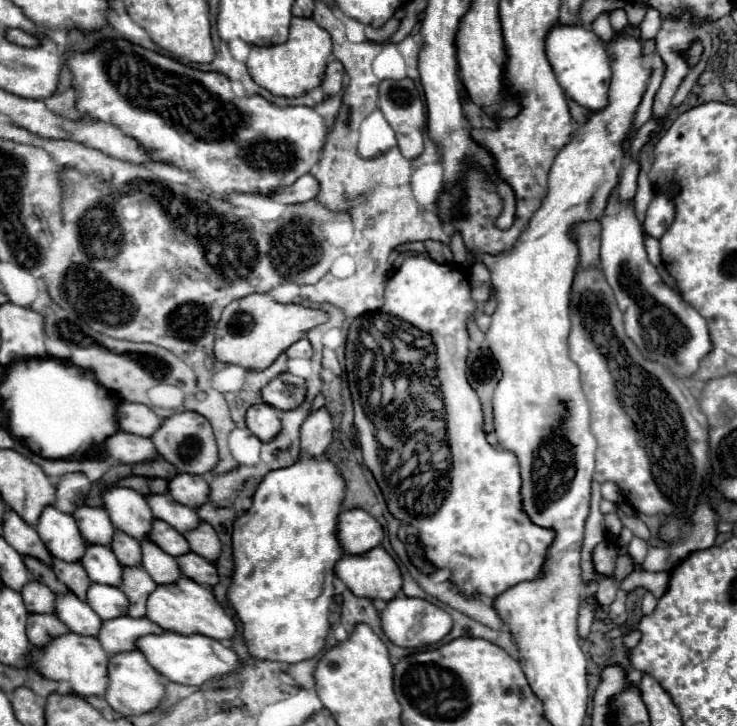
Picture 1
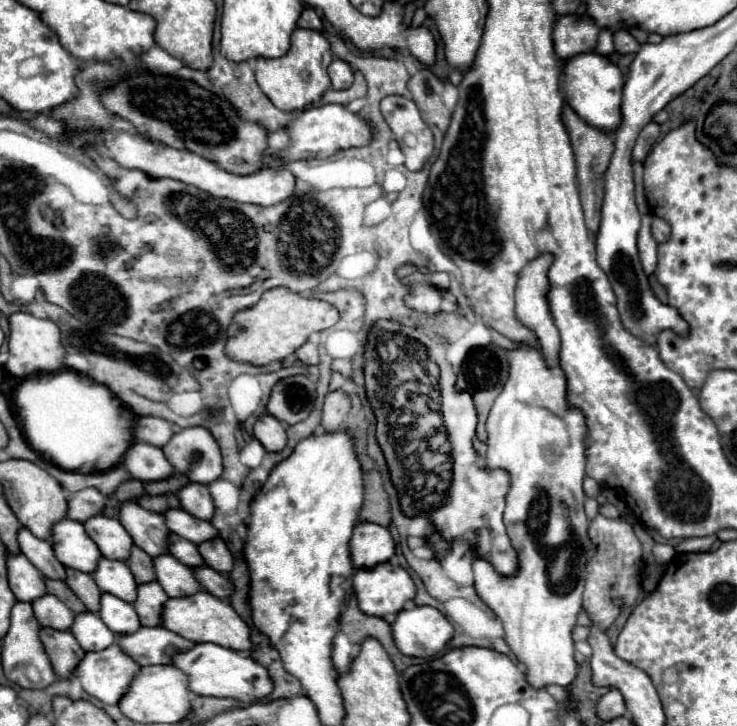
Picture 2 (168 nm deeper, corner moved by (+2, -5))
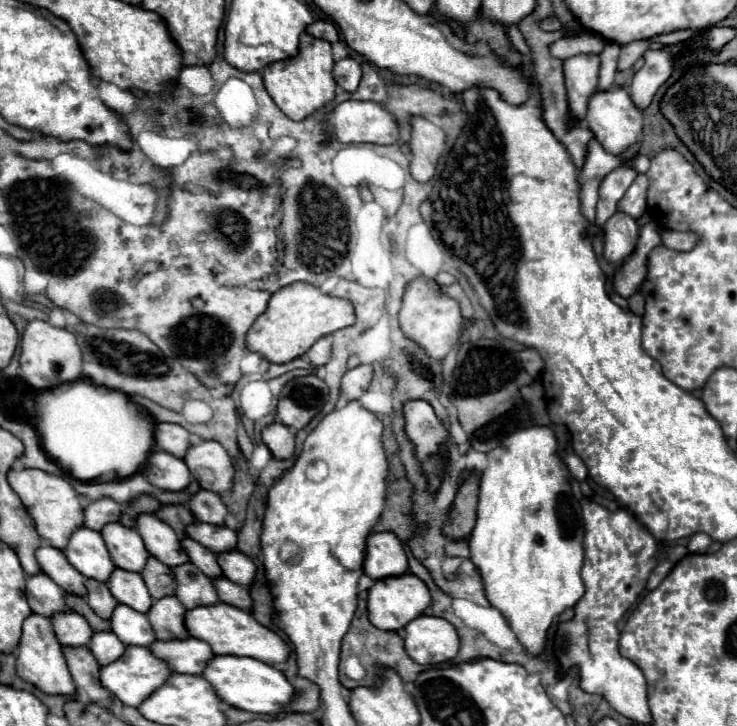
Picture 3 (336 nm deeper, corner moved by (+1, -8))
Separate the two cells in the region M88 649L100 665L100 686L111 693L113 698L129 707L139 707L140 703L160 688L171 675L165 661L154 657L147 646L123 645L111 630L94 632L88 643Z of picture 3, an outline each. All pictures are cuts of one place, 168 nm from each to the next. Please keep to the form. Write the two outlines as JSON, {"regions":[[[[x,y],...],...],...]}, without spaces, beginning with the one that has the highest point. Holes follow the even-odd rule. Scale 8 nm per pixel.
{"regions":[[[[96,631],[88,643],[88,649],[94,655],[98,665],[104,666],[116,661],[124,654],[127,645],[123,645],[120,639],[116,638],[113,631]]],[[[127,646],[124,654],[116,661],[109,665],[100,666],[99,669],[100,686],[123,705],[135,708],[139,707],[140,703],[152,692],[160,688],[170,675],[170,668],[165,661],[154,657],[147,646]]]]}

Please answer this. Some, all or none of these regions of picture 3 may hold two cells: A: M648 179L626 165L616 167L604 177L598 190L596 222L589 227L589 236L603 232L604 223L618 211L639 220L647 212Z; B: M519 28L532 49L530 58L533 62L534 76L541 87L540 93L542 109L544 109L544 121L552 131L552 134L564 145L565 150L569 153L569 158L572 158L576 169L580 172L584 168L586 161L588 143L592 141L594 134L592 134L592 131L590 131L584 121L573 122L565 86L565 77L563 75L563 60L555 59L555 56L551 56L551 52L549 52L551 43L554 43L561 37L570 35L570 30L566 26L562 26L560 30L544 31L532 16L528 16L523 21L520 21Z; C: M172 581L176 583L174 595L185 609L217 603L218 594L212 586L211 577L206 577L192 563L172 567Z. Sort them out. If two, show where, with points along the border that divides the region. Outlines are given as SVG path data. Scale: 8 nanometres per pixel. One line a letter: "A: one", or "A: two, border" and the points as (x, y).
A: two, border (638, 174), (617, 202), (616, 207), (618, 210)
B: one
C: one

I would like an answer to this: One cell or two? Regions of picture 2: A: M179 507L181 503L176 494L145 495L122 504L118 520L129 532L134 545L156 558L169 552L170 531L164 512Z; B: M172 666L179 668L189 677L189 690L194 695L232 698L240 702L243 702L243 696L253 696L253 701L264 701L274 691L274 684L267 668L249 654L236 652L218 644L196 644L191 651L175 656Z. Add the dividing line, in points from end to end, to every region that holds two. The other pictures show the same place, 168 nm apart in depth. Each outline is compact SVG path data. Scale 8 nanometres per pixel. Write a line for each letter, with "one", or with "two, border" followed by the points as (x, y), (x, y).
A: two, border (136, 500), (146, 509), (163, 514)
B: one

